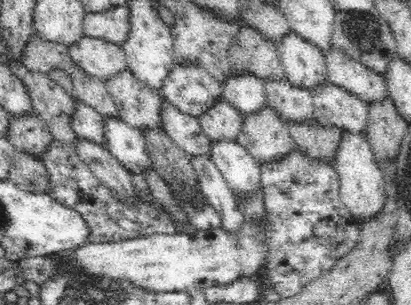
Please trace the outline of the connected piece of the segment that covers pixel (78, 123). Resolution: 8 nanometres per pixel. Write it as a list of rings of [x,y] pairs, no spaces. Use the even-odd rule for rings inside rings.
[[[77,99],[72,110],[70,125],[77,136],[106,148],[103,128],[104,116],[97,113],[93,107],[87,106],[87,103],[81,99]]]

